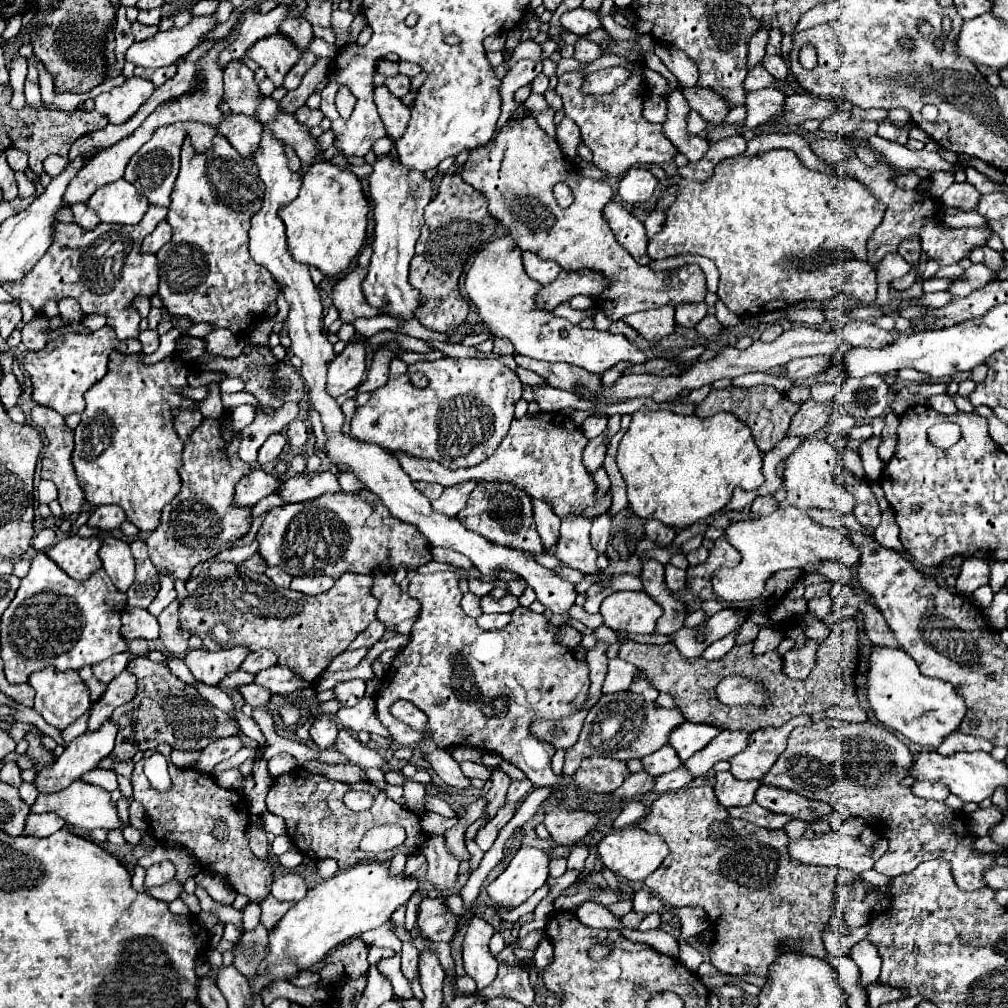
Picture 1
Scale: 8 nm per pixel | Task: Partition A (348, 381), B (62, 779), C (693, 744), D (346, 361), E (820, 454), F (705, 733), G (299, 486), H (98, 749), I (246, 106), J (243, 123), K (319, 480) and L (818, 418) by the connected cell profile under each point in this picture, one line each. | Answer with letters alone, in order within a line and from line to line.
A D
B H
C F
E
G K
I
J
L

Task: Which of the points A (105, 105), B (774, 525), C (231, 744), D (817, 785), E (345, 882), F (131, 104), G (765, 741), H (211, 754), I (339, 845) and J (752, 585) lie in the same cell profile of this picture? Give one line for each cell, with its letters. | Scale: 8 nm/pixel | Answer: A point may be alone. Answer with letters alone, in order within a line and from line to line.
A F
B J
C H
D
E
G
I

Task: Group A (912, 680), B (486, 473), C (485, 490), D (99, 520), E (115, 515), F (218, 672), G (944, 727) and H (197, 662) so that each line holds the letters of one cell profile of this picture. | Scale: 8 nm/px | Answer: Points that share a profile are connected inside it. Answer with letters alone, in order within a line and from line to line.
A G
B
C
D E
F H

